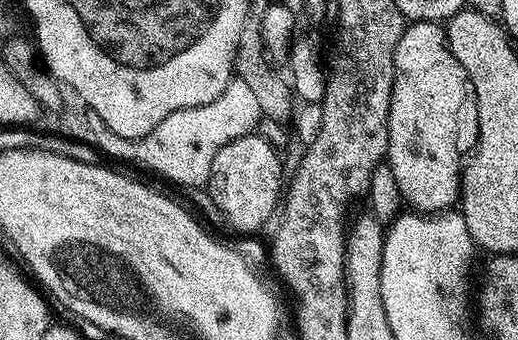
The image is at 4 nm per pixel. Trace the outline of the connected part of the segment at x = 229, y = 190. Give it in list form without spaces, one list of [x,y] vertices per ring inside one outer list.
[[[250,135],[240,137],[223,147],[219,147],[217,153],[208,158],[209,161],[209,197],[217,204],[217,209],[238,229],[238,234],[253,235],[269,221],[269,216],[276,214],[279,202],[283,197],[283,177],[281,181],[281,157],[282,155],[267,139]]]

